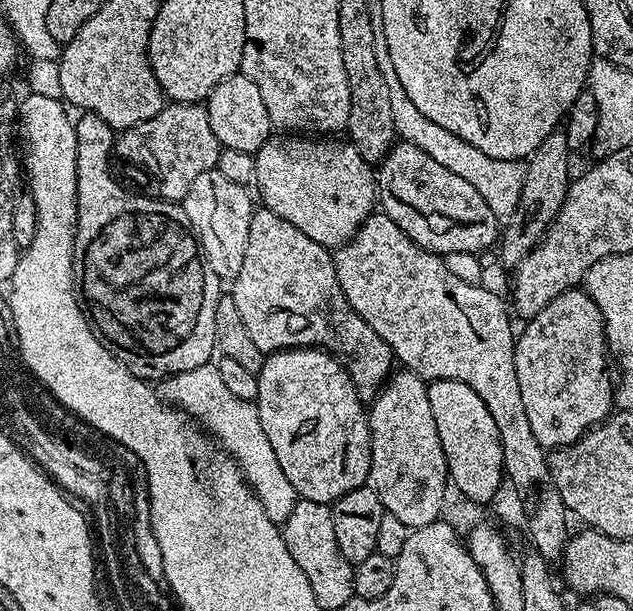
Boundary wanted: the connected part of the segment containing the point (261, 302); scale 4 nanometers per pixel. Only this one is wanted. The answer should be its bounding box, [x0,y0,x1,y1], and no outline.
[229,210,396,401]

